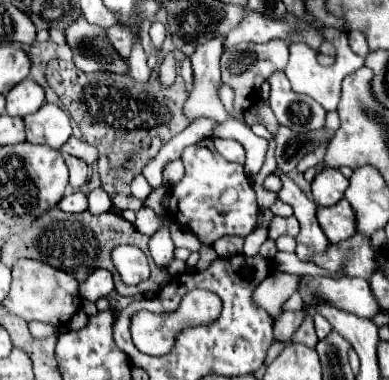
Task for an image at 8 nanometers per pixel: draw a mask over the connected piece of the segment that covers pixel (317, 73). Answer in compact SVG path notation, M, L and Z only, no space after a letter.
M332 31L332 43L336 45L338 51L338 59L332 67L322 67L316 61L316 51L312 47L308 47L306 43L290 43L290 59L288 59L288 67L286 67L286 77L292 83L292 89L296 93L304 93L308 97L312 97L314 101L318 101L326 111L336 111L336 105L340 101L340 85L344 81L346 75L358 71L364 65L364 57L356 55L346 41L346 33L342 31Z

